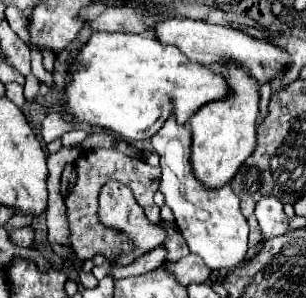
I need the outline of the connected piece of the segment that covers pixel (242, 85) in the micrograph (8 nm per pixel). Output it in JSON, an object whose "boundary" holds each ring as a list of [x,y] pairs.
{"boundary":[[[226,61],[222,65],[212,67],[214,73],[226,79],[230,85],[230,95],[224,97],[224,101],[210,101],[210,105],[204,105],[192,119],[192,167],[194,175],[212,189],[222,187],[228,183],[238,167],[254,153],[258,145],[258,133],[256,133],[256,121],[260,117],[260,85],[242,69],[242,65],[234,65],[234,61]]]}

